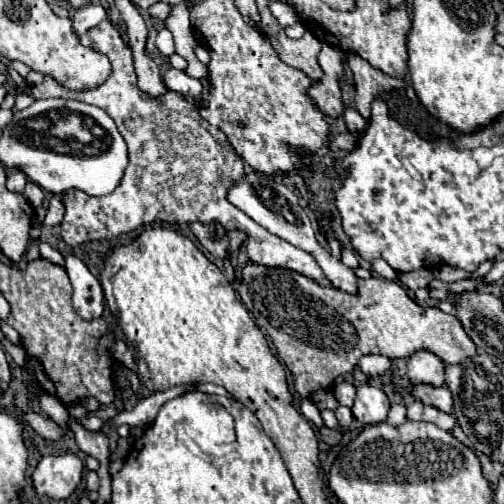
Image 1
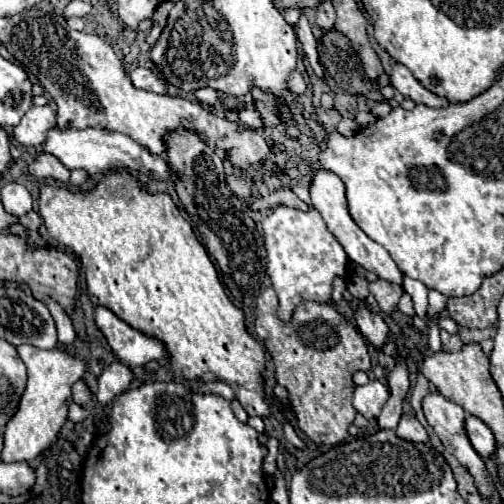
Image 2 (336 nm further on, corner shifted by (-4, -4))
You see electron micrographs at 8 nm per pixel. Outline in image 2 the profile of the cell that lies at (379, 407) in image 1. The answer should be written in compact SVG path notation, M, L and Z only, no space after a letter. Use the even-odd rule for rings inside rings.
M371 381L363 387L355 387L353 393L353 407L365 417L365 419L375 419L379 417L383 405L389 399L389 389L381 385L379 381Z

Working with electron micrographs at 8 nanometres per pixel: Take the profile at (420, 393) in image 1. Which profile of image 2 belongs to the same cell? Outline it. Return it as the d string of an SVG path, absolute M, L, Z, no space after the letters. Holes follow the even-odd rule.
M467 415L467 419L465 419L465 431L467 431L467 437L469 437L473 449L481 457L489 457L493 453L493 447L497 447L491 429L481 419L477 419L473 415Z

